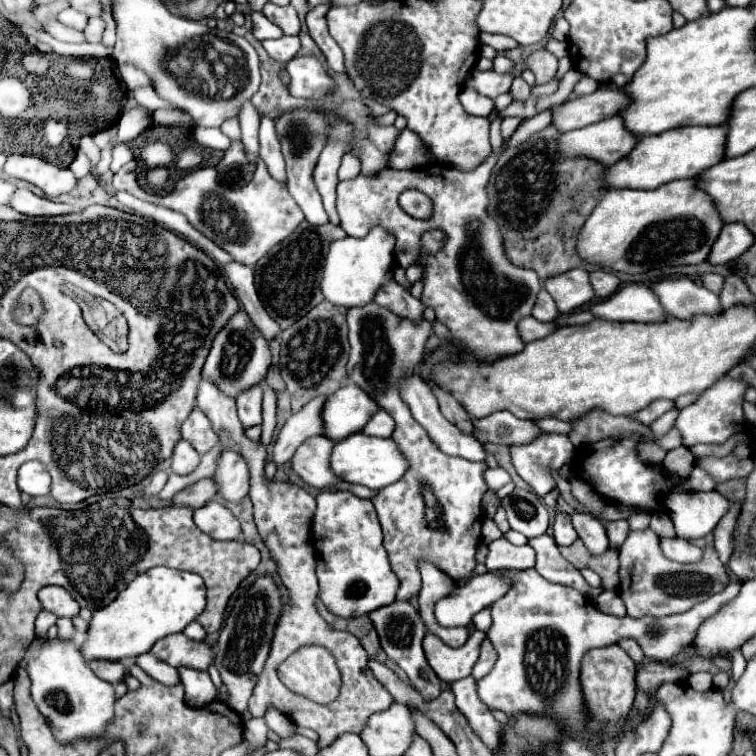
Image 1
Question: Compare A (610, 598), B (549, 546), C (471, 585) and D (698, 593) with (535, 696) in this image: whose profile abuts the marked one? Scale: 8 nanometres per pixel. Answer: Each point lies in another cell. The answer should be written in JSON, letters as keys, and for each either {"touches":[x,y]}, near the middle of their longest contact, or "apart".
{"A":{"touches":[607,612]},"B":{"touches":[563,584]},"C":{"touches":[504,590]},"D":{"touches":[698,602]}}

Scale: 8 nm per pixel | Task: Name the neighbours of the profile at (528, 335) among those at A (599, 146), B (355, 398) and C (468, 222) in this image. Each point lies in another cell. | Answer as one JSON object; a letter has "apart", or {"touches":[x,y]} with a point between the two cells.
{"A":"apart","B":"apart","C":{"touches":[516,328]}}

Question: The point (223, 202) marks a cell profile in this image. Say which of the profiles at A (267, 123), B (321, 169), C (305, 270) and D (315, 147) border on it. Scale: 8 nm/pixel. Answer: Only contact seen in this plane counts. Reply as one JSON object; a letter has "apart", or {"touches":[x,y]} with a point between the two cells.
{"A":{"touches":[275,179]},"B":"apart","C":{"touches":[278,244]},"D":{"touches":[295,201]}}

